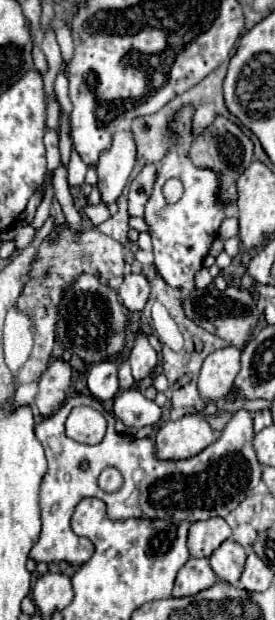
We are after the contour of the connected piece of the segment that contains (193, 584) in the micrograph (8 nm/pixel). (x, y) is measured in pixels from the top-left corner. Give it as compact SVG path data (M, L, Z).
M190 558L190 560L178 570L172 596L174 596L174 598L182 598L182 596L198 594L198 592L210 588L216 580L218 580L218 578L216 578L214 570L210 568L208 558L198 558L198 560L196 560L196 558Z

